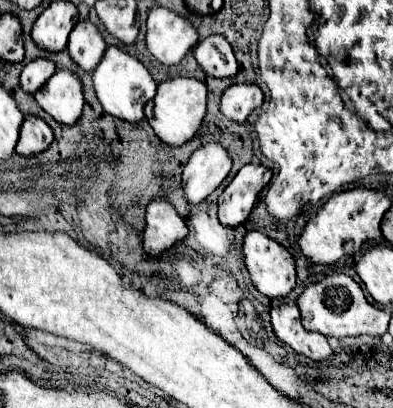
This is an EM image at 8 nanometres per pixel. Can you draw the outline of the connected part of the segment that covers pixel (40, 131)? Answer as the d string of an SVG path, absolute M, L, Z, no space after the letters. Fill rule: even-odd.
M25 118L17 142L17 154L25 158L37 156L43 150L47 150L51 142L53 142L53 132L41 118Z

